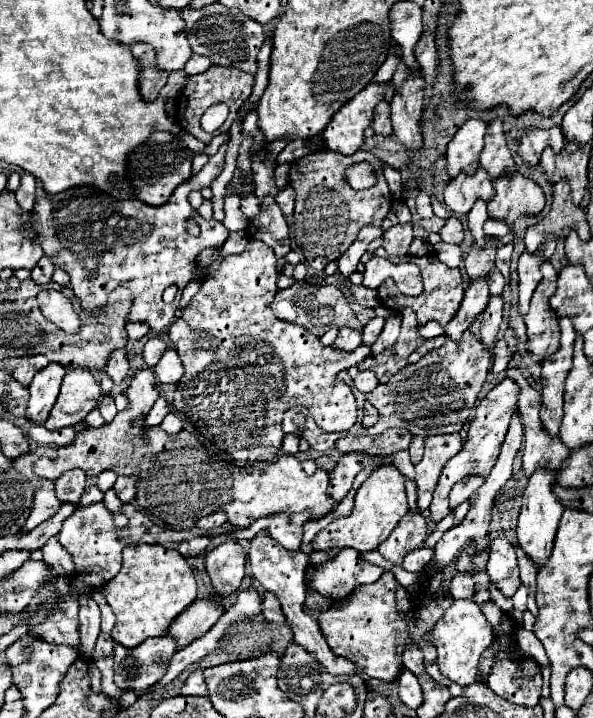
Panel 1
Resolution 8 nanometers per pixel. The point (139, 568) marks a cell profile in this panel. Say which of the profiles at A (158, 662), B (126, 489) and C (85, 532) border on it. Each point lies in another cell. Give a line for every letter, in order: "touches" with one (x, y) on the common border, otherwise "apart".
A: touches (140, 642)
B: apart
C: touches (144, 543)

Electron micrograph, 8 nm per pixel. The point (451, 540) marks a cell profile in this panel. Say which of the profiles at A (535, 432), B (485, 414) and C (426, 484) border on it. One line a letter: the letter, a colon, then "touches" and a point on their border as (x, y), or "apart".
A: touches (522, 429)
B: touches (502, 444)
C: apart

